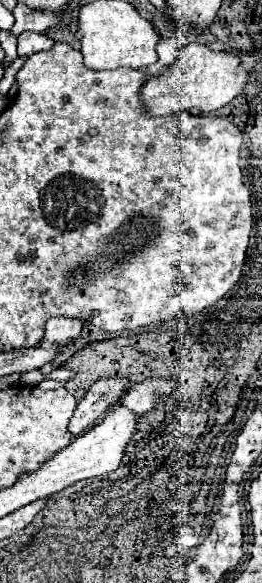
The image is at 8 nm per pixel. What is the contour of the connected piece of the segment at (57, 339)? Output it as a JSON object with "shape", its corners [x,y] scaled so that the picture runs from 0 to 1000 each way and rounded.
{"shape":[[[202,544],[172,557],[172,581],[210,592],[256,592],[286,578],[302,578],[317,554],[302,547],[263,547],[263,544]]]}

